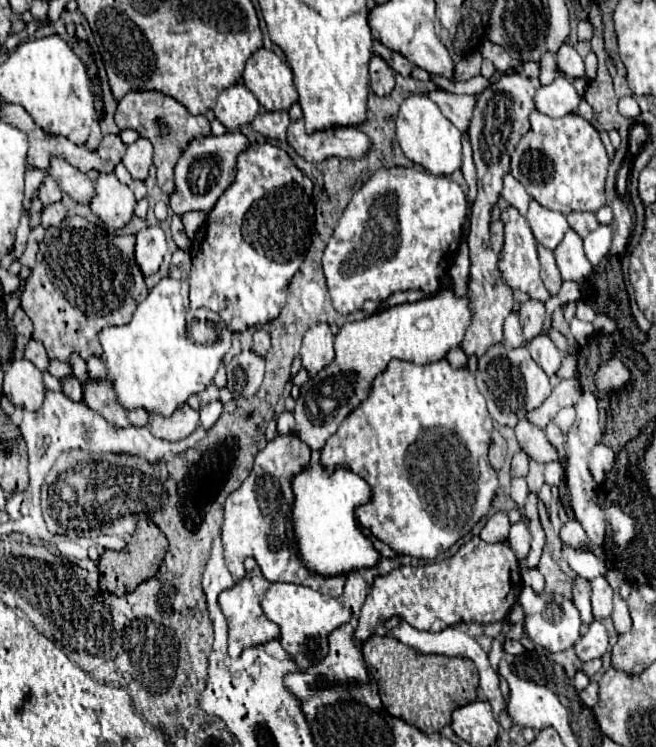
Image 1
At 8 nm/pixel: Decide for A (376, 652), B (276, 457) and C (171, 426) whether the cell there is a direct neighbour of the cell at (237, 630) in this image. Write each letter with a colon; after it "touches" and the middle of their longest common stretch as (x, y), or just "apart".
A: apart
B: touches (263, 575)
C: apart

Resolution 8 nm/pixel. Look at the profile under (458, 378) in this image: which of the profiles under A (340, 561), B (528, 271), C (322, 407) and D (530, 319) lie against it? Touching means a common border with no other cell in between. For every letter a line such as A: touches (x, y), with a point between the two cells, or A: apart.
A: touches (355, 474)
B: apart
C: touches (371, 385)
D: apart

